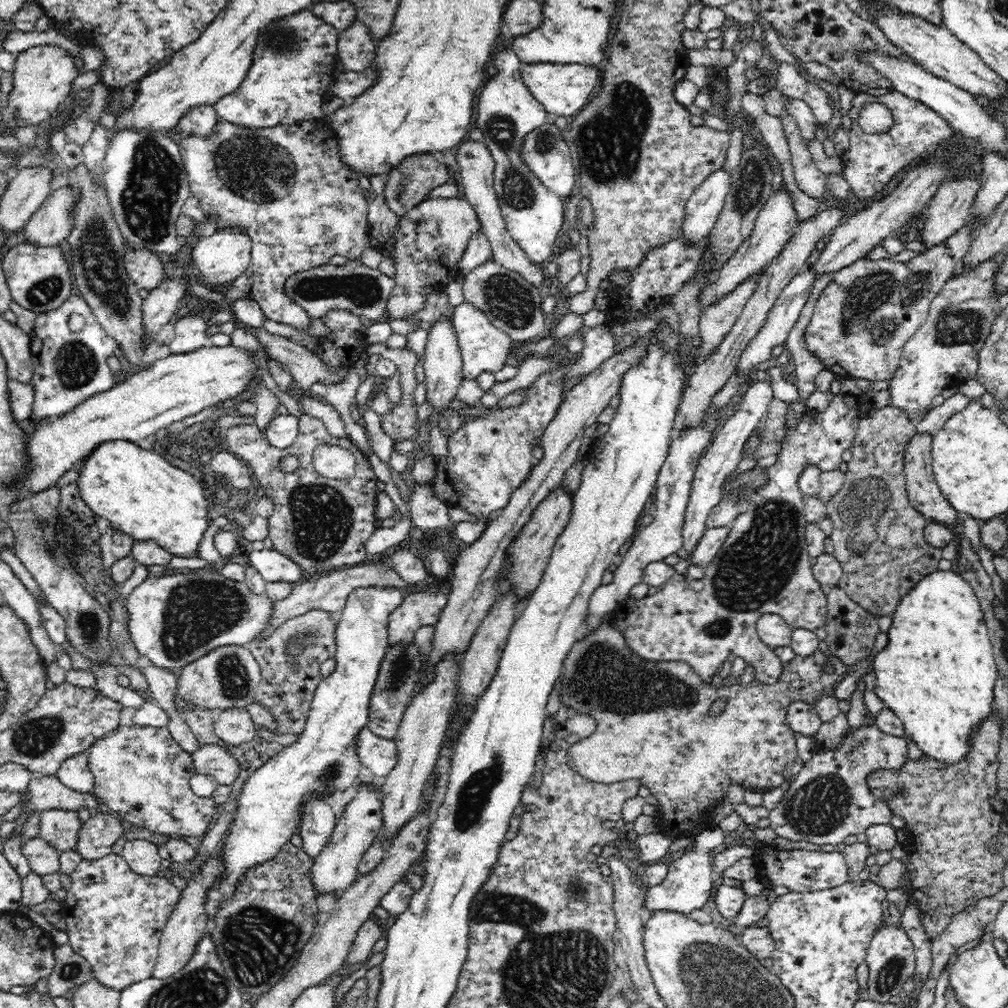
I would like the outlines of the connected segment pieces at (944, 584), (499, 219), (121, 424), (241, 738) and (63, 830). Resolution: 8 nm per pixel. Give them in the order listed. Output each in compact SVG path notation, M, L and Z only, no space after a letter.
M938 569L924 577L899 602L891 615L888 643L874 657L876 696L900 718L905 727L905 737L912 738L924 756L946 769L971 756L972 736L979 732L980 726L992 714L998 668L979 601L970 583L958 573Z
M462 139L458 143L458 149L455 154L457 166L460 166L460 185L462 197L465 198L474 207L478 215L481 229L484 235L488 238L494 254L493 262L518 275L524 277L530 285L542 290L546 286L546 275L544 270L538 268L536 264L529 261L525 253L520 249L520 246L511 238L508 233L504 217L501 213L501 208L496 196L494 188L493 172L495 169L495 160L493 159L491 150L480 141L472 141Z
M231 343L216 347L212 344L198 347L194 351L186 351L184 354L171 354L160 357L148 370L136 372L131 378L116 384L110 390L95 394L94 397L87 398L82 404L75 406L61 418L54 420L50 424L38 425L30 435L30 459L35 459L34 472L31 480L28 480L24 487L36 493L55 486L57 480L69 470L77 468L79 462L100 442L108 439L124 439L126 441L138 443L150 434L156 434L158 430L170 426L173 422L181 421L188 416L198 414L204 408L212 405L220 405L226 399L234 399L246 386L250 380L258 376L258 368L254 366L252 358L244 352L244 347L232 346Z
M228 708L222 711L214 731L226 745L239 746L248 744L257 737L255 724L249 711L244 708Z
M42 810L38 815L40 838L51 843L58 852L68 851L76 846L82 826L77 811Z

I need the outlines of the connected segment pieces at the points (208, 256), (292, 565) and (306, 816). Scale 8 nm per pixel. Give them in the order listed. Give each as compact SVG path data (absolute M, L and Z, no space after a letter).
M222 227L214 235L201 238L192 248L192 269L196 278L210 286L224 285L238 279L249 269L252 254L252 236L244 227Z
M253 549L244 560L254 567L266 582L297 582L302 566L276 549Z
M311 795L302 804L302 820L298 832L302 838L303 850L313 860L330 842L337 821L336 814L325 799Z

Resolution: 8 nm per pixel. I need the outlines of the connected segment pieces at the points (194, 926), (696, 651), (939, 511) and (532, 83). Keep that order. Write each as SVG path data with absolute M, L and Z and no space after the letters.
M220 854L212 856L200 870L200 874L194 876L194 880L187 884L185 889L180 890L180 898L177 899L176 908L169 914L168 920L163 928L159 942L159 954L153 968L153 976L158 980L164 980L176 974L192 958L198 948L200 940L209 932L210 920L208 920L208 892L226 876L227 860L222 866Z
M835 394L832 401L828 404L828 407L822 412L816 412L809 410L802 418L800 418L799 423L792 427L786 438L779 437L777 442L780 442L780 452L777 453L777 460L774 465L767 468L768 486L764 486L764 490L760 490L760 494L756 494L756 498L752 498L752 501L747 506L747 509L736 518L734 524L730 526L730 533L728 538L725 539L719 551L717 551L716 556L710 561L708 566L703 568L704 576L702 582L704 586L701 591L696 592L689 587L689 580L677 572L668 582L665 582L659 590L653 595L646 595L641 599L629 599L626 598L621 601L615 610L611 614L611 624L612 628L620 632L621 636L624 637L625 646L627 646L629 652L635 654L646 661L684 661L689 664L695 671L699 674L699 677L704 679L706 683L712 682L712 676L722 669L722 664L725 660L730 658L730 654L738 656L738 658L743 658L748 666L754 668L754 678L762 679L764 683L773 683L781 674L782 661L774 653L773 649L766 646L764 642L761 641L759 634L756 630L756 623L762 614L772 613L779 614L789 625L794 629L796 628L806 628L808 630L818 630L818 628L824 628L826 626L826 606L827 606L827 596L822 593L820 589L821 584L816 580L815 575L811 571L812 564L810 563L810 555L808 550L808 543L806 542L805 530L807 528L808 522L805 516L805 502L804 494L799 489L798 478L800 478L800 472L811 464L812 466L817 466L822 471L839 470L842 466L842 454L846 450L851 450L853 447L854 438L856 438L857 427L862 418L867 416L870 412L870 405L868 400L865 400L864 406L862 408L850 407L846 401L842 400L840 395Z
M916 433L910 440L904 455L904 476L906 481L907 497L912 508L921 514L926 521L936 523L936 525L948 525L953 528L958 524L958 512L948 499L942 494L937 485L932 468L932 438L928 433Z
M523 63L521 77L528 90L550 116L573 117L585 106L592 91L598 87L601 73L596 66Z

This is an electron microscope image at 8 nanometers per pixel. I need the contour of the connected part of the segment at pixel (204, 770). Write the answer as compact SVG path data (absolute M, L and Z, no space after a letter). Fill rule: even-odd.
M204 744L191 754L197 774L212 776L218 785L234 783L240 772L236 758L223 747L216 744Z

